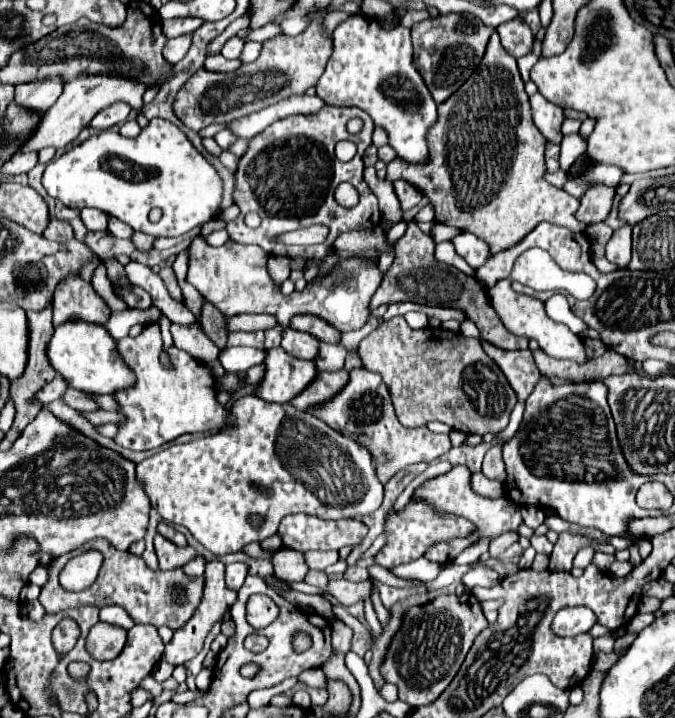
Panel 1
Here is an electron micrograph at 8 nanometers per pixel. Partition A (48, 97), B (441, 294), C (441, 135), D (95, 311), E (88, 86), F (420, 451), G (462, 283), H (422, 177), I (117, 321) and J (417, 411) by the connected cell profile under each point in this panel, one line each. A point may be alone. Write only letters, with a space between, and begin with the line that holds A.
A
B G
C H
D
E
F
I
J

